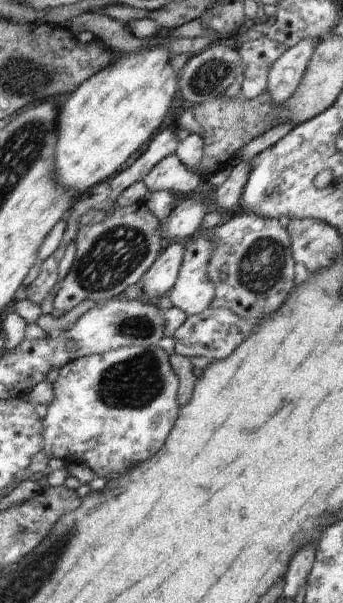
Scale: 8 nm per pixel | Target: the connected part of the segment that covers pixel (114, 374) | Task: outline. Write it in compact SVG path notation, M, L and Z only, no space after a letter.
M126 346L115 350L110 350L101 354L86 355L72 360L60 370L61 376L54 384L54 399L48 406L47 414L43 419L44 424L44 443L45 450L52 456L60 458L65 463L85 463L98 476L105 477L107 480L118 473L126 473L130 467L154 457L162 447L168 435L172 433L176 425L181 405L178 399L179 395L179 377L175 369L171 366L171 358L166 355L166 351L160 346Z

